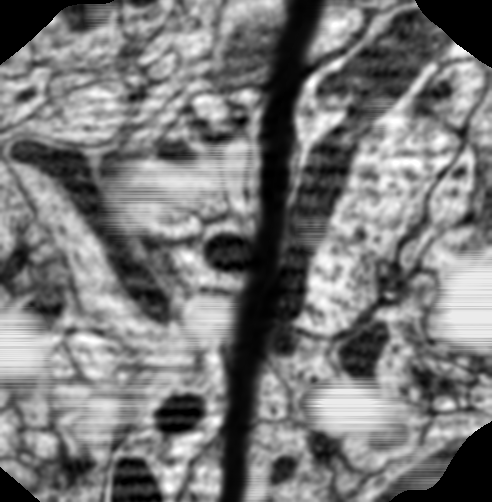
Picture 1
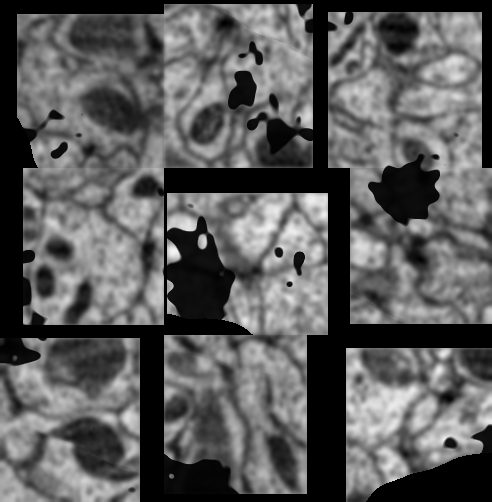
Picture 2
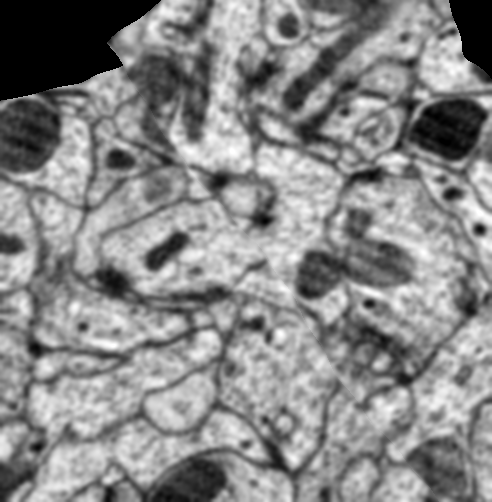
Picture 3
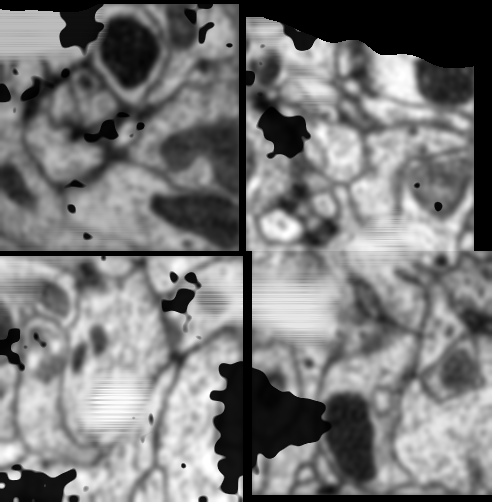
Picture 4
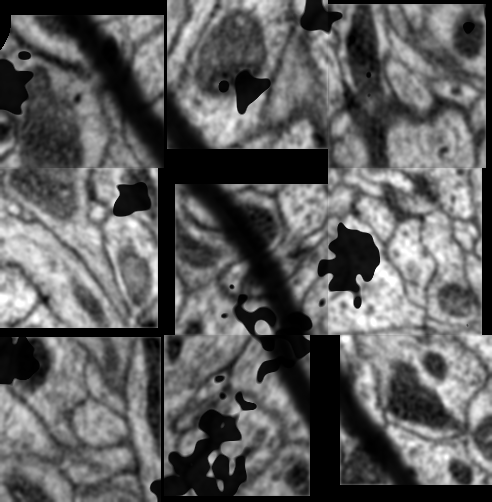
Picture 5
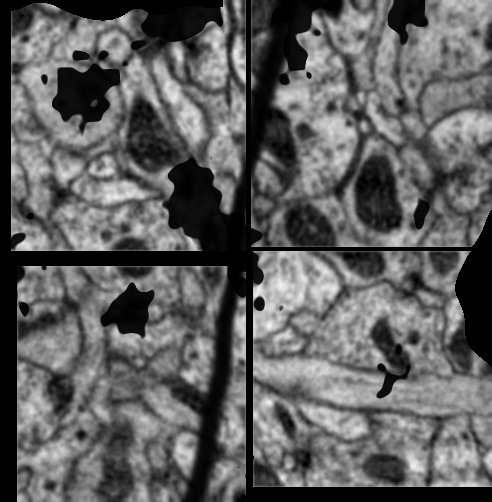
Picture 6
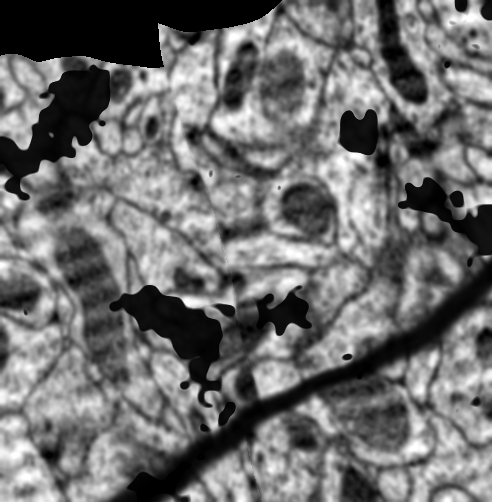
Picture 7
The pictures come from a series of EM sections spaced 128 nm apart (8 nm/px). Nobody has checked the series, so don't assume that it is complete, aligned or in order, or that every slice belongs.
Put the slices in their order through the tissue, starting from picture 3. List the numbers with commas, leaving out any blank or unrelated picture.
3, 4, 2, 5, 7, 1, 6

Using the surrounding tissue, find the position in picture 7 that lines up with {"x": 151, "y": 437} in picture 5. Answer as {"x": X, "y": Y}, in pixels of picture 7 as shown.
{"x": 213, "y": 491}

